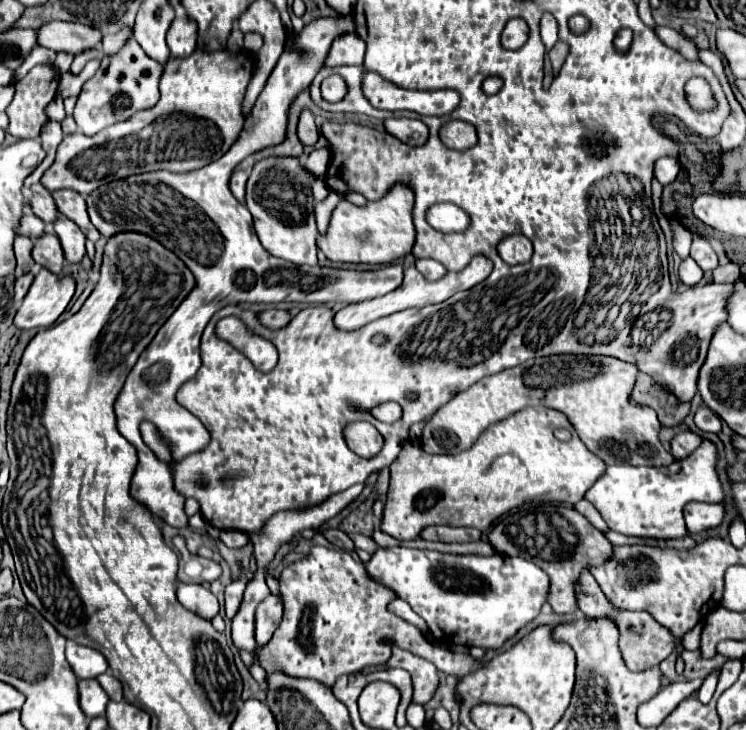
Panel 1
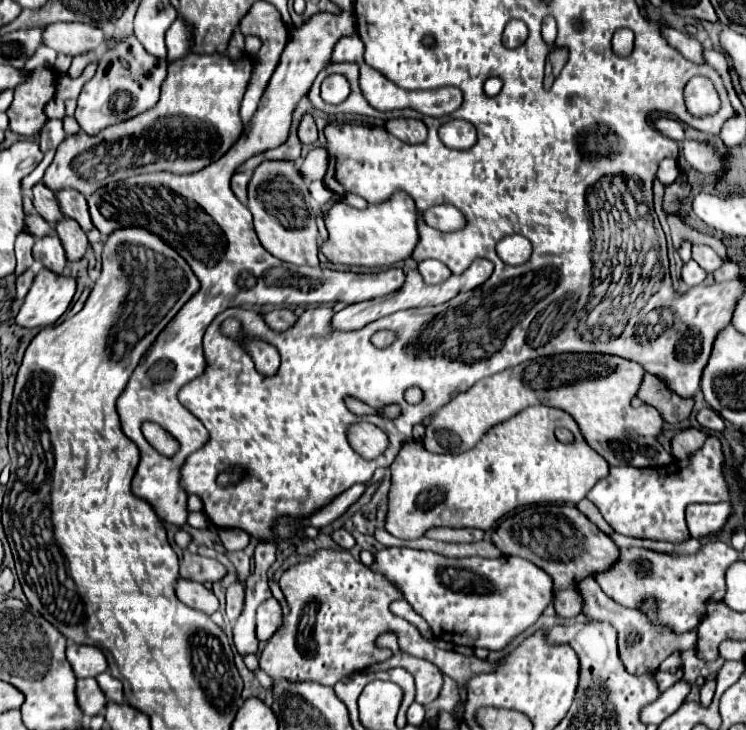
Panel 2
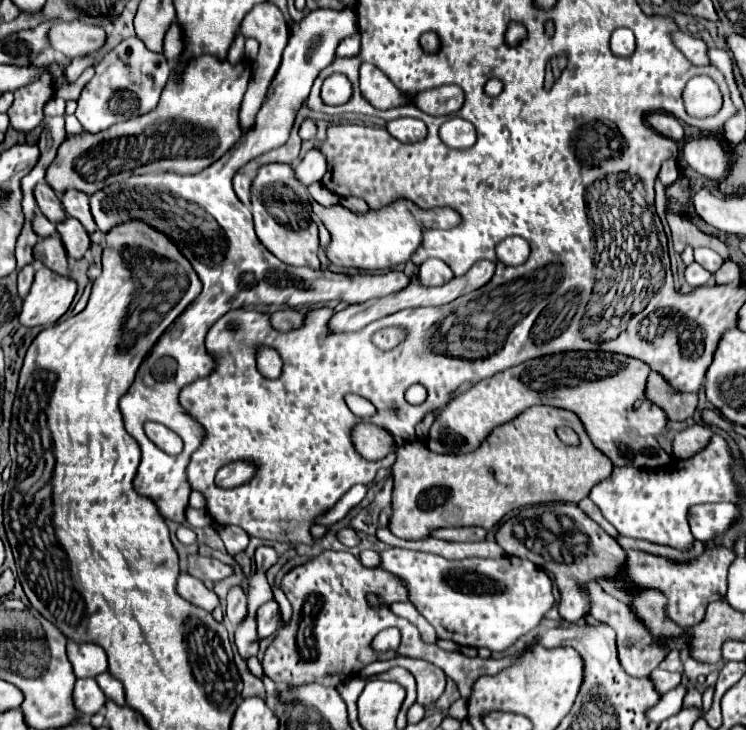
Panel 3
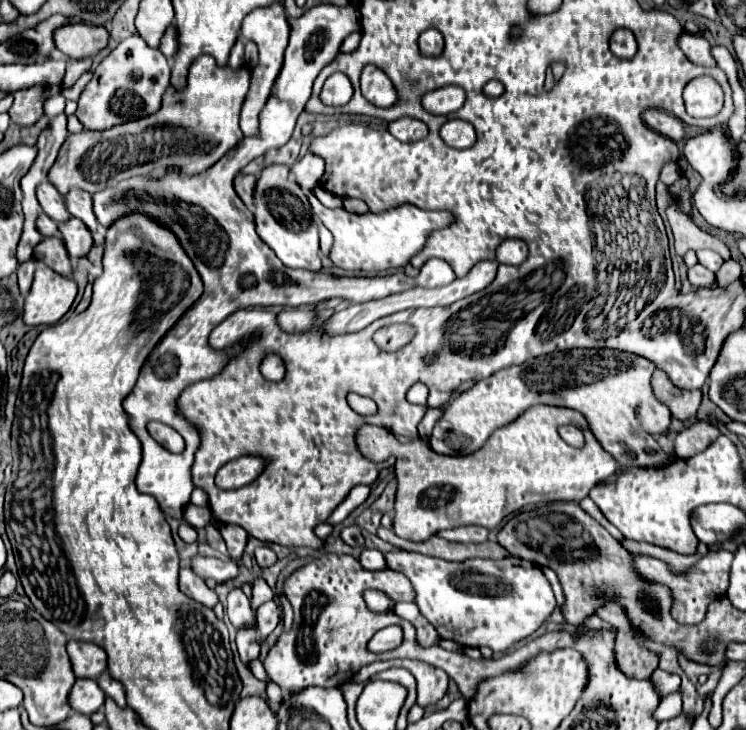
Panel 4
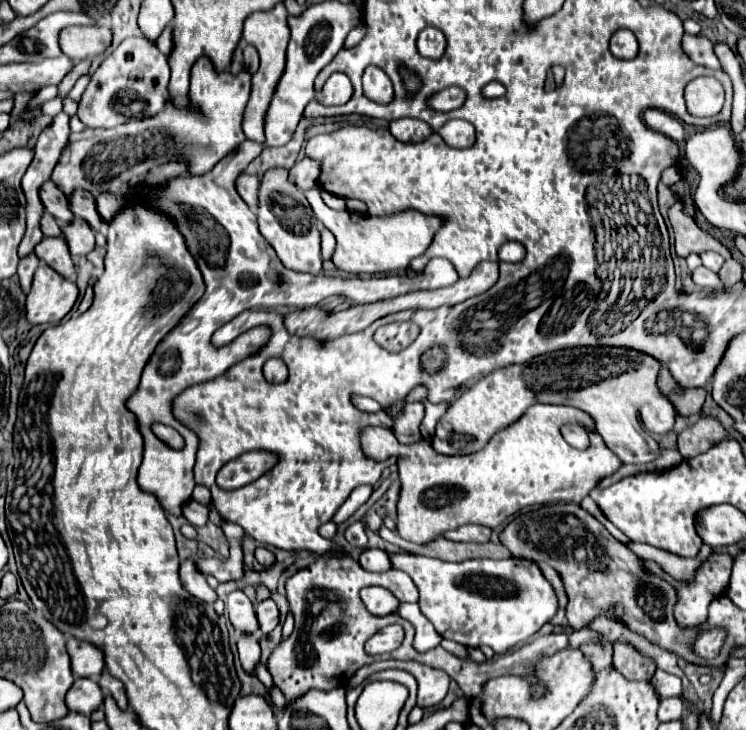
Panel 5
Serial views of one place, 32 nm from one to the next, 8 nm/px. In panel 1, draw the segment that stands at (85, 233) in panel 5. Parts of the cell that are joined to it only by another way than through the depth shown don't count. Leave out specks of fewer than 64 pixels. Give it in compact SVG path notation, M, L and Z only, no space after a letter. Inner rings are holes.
M60 216L54 222L54 232L56 232L56 236L62 242L62 250L64 250L66 262L78 264L82 260L82 256L86 254L86 248L84 248L86 236L82 234L82 230L74 222L70 222L64 216Z

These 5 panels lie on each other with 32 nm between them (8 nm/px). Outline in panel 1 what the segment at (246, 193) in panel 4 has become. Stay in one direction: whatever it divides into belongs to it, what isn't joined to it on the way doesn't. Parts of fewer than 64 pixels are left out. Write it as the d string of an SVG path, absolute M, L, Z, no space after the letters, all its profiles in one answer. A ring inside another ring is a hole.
M236 170L236 172L232 174L232 178L230 178L230 190L232 190L232 194L234 194L240 202L244 202L244 186L246 186L246 180L248 180L250 173L251 171L244 172L244 170Z

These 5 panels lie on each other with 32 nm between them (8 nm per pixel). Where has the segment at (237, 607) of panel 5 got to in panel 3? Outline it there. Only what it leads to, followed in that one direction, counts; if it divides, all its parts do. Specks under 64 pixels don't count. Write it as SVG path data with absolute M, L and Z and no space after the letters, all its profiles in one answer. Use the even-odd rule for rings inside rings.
M232 586L228 590L228 606L226 606L226 616L230 622L238 624L246 614L246 594L240 586Z

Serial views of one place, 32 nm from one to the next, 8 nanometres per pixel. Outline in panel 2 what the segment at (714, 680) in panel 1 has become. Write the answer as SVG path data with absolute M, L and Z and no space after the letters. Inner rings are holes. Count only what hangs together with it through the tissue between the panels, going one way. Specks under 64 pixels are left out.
M706 680L704 682L704 686L700 688L700 702L702 702L702 706L708 706L712 702L714 688L716 688L716 680Z

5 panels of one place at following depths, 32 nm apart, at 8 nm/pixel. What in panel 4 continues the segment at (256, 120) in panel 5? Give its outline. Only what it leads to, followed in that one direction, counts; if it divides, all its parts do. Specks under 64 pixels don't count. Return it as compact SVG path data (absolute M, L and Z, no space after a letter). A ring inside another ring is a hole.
M270 4L268 8L256 8L244 18L242 36L248 38L248 40L254 40L258 44L258 50L260 50L258 66L252 70L250 90L248 90L248 96L244 100L244 108L242 108L242 114L240 114L240 128L242 128L244 136L252 136L252 134L258 132L258 114L264 108L264 104L268 100L268 94L270 94L270 88L276 80L276 74L282 68L282 52L288 44L288 34L290 34L290 28L288 28L288 22L286 22L286 12L280 4Z

